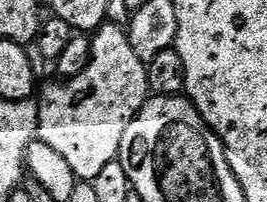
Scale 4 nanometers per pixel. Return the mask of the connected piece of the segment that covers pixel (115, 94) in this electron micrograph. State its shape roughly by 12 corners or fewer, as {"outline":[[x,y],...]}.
{"outline":[[127,29],[37,97],[37,139],[92,182],[151,95]]}

